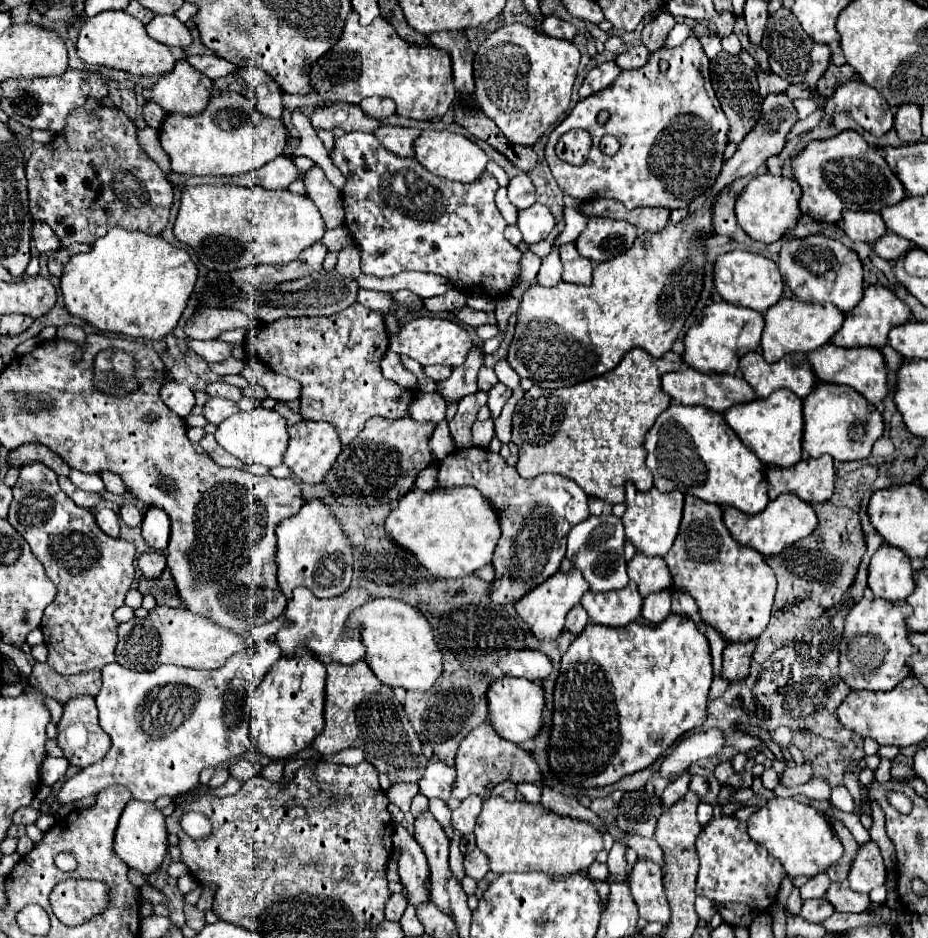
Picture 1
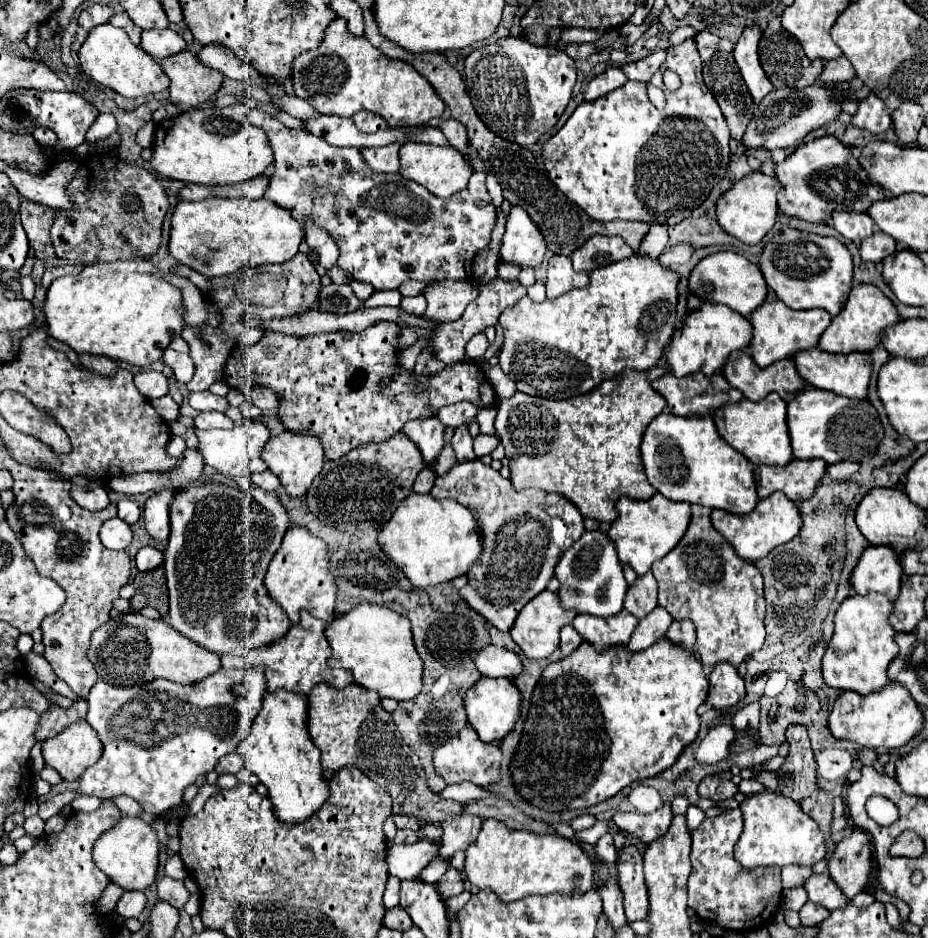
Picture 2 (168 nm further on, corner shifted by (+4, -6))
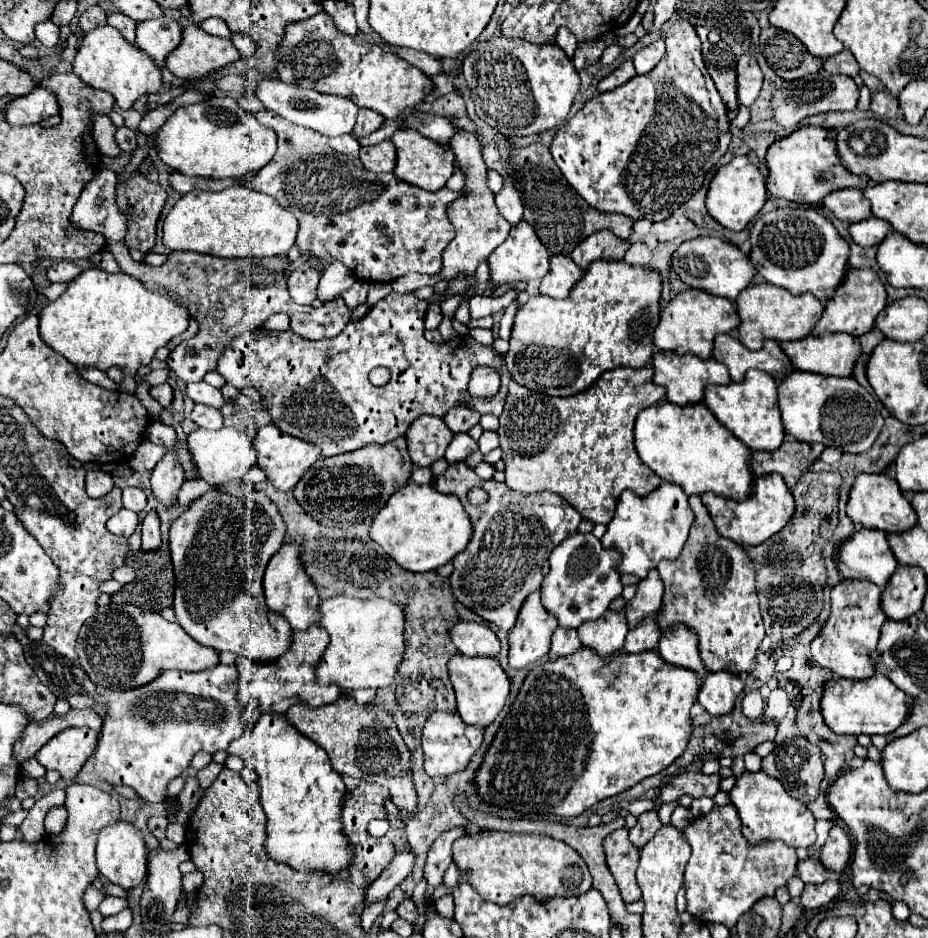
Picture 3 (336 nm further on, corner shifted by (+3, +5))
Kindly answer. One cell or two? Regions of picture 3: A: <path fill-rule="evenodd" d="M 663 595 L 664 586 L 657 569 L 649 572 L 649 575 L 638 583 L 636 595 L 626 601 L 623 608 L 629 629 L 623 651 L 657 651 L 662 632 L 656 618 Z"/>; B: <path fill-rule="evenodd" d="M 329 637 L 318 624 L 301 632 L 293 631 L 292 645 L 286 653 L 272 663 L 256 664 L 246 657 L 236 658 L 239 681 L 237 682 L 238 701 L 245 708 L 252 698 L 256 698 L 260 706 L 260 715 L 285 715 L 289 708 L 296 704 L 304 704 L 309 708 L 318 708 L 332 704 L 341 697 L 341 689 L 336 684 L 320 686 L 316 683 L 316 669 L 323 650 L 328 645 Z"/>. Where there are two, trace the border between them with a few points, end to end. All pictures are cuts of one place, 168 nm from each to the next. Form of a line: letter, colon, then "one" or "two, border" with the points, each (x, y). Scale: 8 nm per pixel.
A: two, border (656, 613), (654, 612), (647, 616), (635, 628), (629, 630)
B: one

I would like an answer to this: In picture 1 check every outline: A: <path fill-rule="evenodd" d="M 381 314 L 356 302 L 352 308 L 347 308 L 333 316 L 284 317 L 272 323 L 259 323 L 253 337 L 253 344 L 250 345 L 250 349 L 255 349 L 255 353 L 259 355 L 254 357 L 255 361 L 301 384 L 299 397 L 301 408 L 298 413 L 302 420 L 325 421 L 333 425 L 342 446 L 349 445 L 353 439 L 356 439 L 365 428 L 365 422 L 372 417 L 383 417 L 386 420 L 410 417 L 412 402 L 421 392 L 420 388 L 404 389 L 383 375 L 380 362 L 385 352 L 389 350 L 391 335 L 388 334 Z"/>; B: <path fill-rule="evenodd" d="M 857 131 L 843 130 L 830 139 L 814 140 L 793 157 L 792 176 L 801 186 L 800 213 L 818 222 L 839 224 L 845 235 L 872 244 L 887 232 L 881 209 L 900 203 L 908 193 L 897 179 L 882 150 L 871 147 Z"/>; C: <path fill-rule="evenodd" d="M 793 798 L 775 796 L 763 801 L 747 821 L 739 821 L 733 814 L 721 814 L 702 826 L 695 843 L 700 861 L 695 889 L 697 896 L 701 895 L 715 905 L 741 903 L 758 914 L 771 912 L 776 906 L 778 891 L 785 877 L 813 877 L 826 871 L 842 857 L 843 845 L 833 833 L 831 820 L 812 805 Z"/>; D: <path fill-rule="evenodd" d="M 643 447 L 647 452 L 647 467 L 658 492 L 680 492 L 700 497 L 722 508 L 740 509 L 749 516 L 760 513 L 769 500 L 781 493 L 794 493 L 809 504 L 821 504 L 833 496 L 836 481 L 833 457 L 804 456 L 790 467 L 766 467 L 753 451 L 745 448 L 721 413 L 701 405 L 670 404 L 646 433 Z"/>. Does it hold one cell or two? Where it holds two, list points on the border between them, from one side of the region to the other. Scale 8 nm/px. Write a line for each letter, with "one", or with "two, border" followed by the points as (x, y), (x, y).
A: one
B: two, border (879, 213), (873, 210), (846, 209), (840, 216), (840, 223)
C: two, border (747, 821), (748, 834), (778, 860), (788, 876)
D: two, border (767, 467), (764, 475), (769, 499)

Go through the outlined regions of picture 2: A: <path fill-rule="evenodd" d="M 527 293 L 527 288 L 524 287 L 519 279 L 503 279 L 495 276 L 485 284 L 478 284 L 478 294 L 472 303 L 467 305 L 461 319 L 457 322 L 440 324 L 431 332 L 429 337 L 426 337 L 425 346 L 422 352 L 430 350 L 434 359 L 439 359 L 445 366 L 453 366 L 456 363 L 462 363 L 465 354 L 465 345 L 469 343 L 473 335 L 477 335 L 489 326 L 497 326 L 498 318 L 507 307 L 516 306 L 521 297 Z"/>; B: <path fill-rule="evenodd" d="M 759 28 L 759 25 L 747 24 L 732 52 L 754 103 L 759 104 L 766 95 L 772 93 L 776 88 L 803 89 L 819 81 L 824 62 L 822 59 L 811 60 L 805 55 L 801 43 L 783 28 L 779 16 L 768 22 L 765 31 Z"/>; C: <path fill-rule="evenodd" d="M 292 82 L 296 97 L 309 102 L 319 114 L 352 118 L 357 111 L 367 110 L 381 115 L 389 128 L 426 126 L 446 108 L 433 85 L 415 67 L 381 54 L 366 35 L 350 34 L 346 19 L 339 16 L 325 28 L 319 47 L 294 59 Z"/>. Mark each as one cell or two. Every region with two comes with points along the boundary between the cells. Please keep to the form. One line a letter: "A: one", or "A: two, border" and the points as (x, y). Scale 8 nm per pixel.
A: one
B: two, border (762, 31), (757, 44), (758, 58), (768, 80), (775, 88)
C: one

